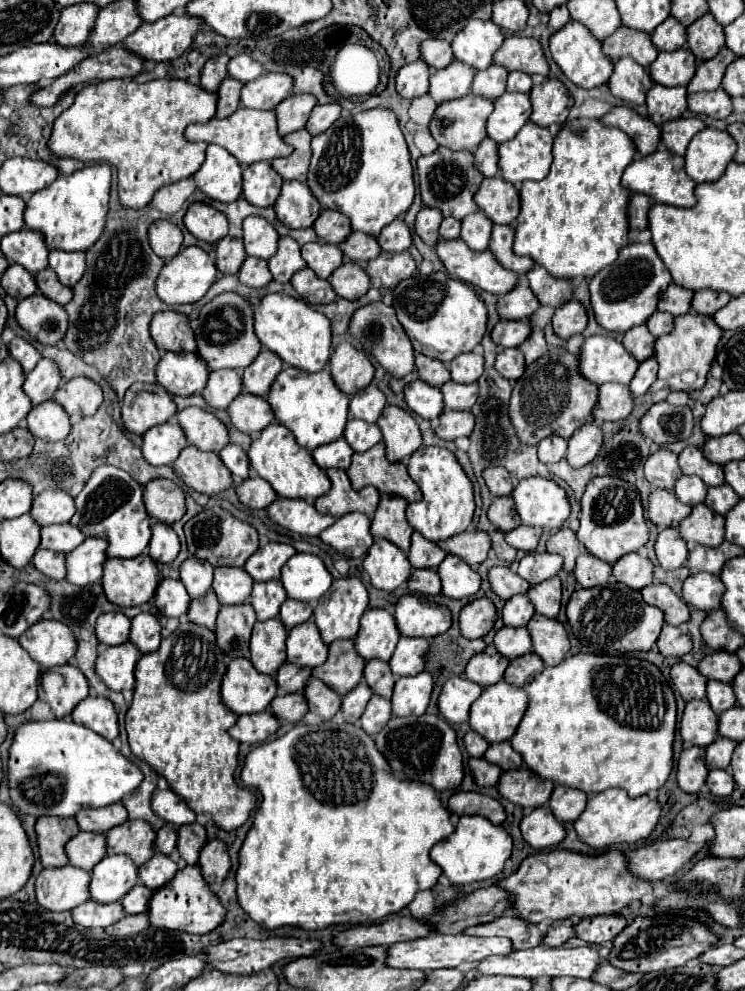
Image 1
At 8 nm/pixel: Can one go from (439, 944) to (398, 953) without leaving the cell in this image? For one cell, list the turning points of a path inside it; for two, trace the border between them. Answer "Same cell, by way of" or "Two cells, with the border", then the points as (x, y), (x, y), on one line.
Same cell, by way of (404, 956)

